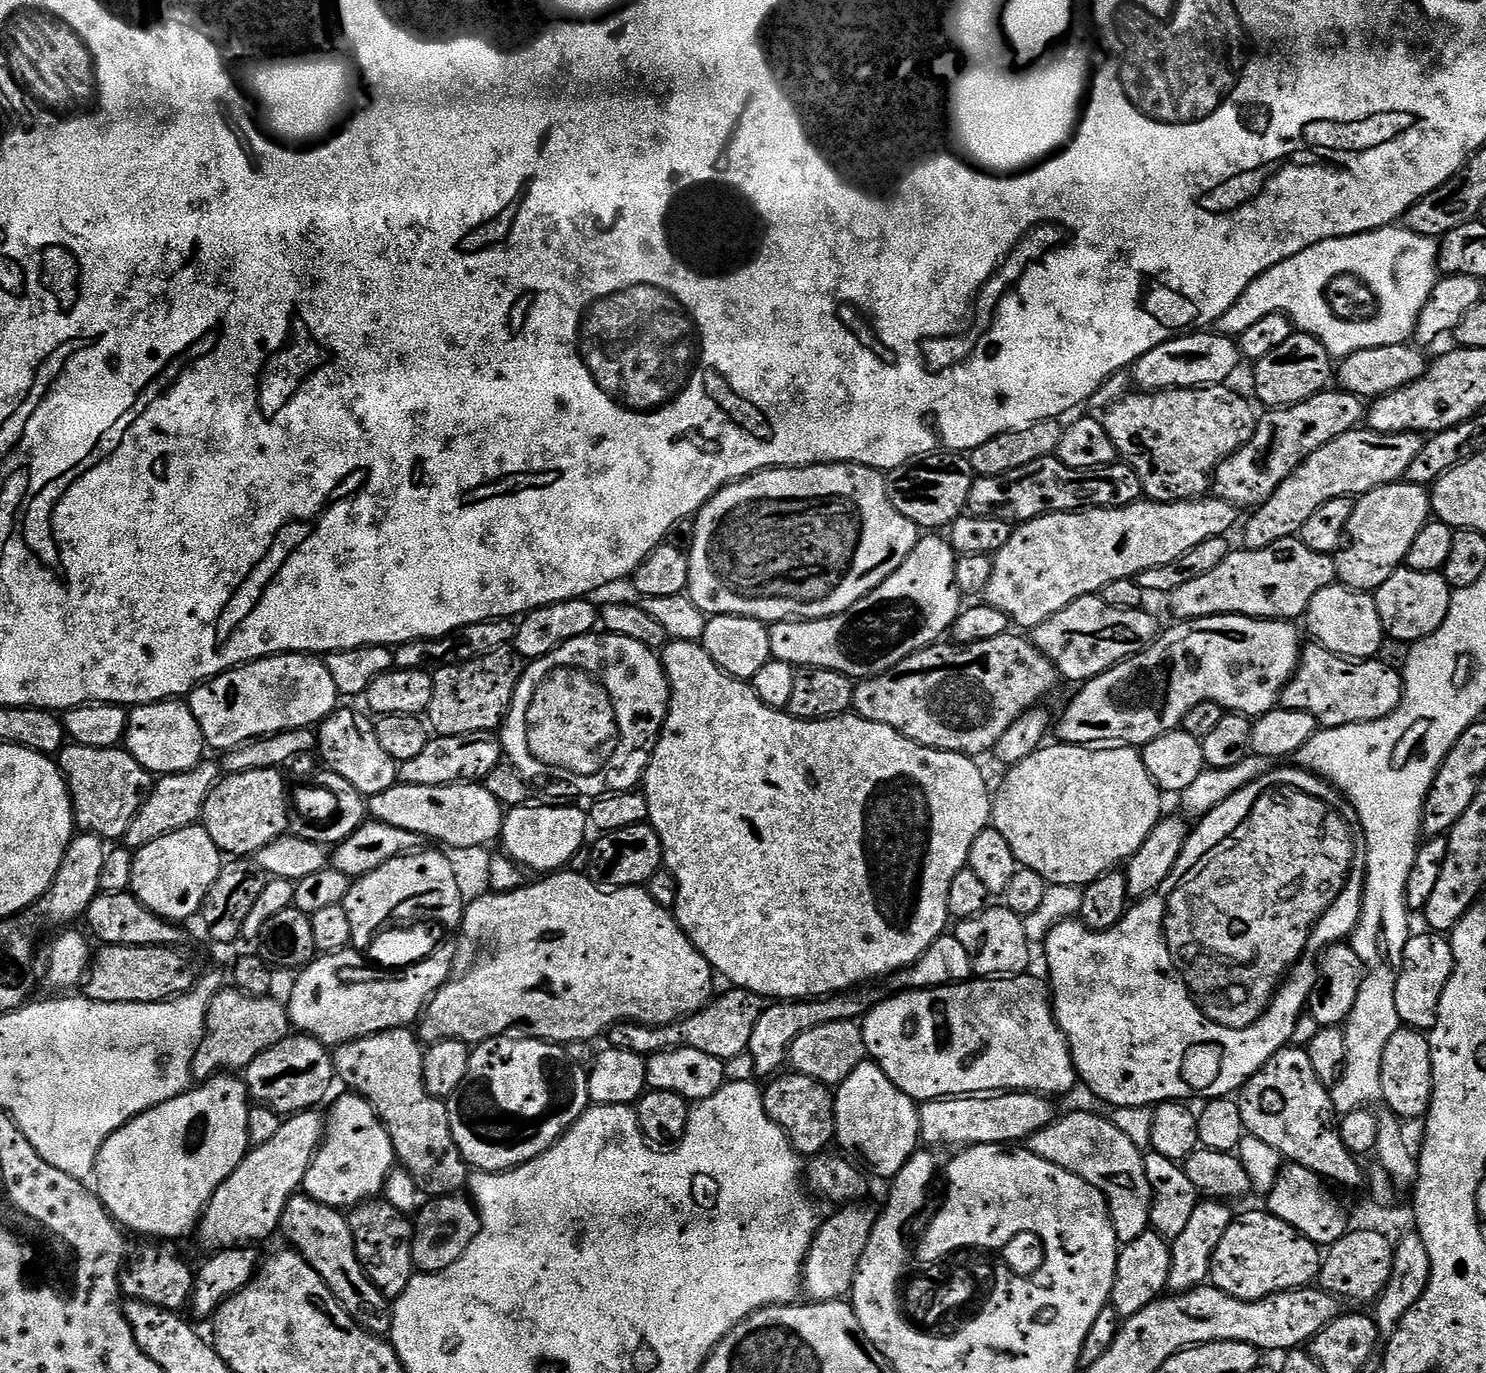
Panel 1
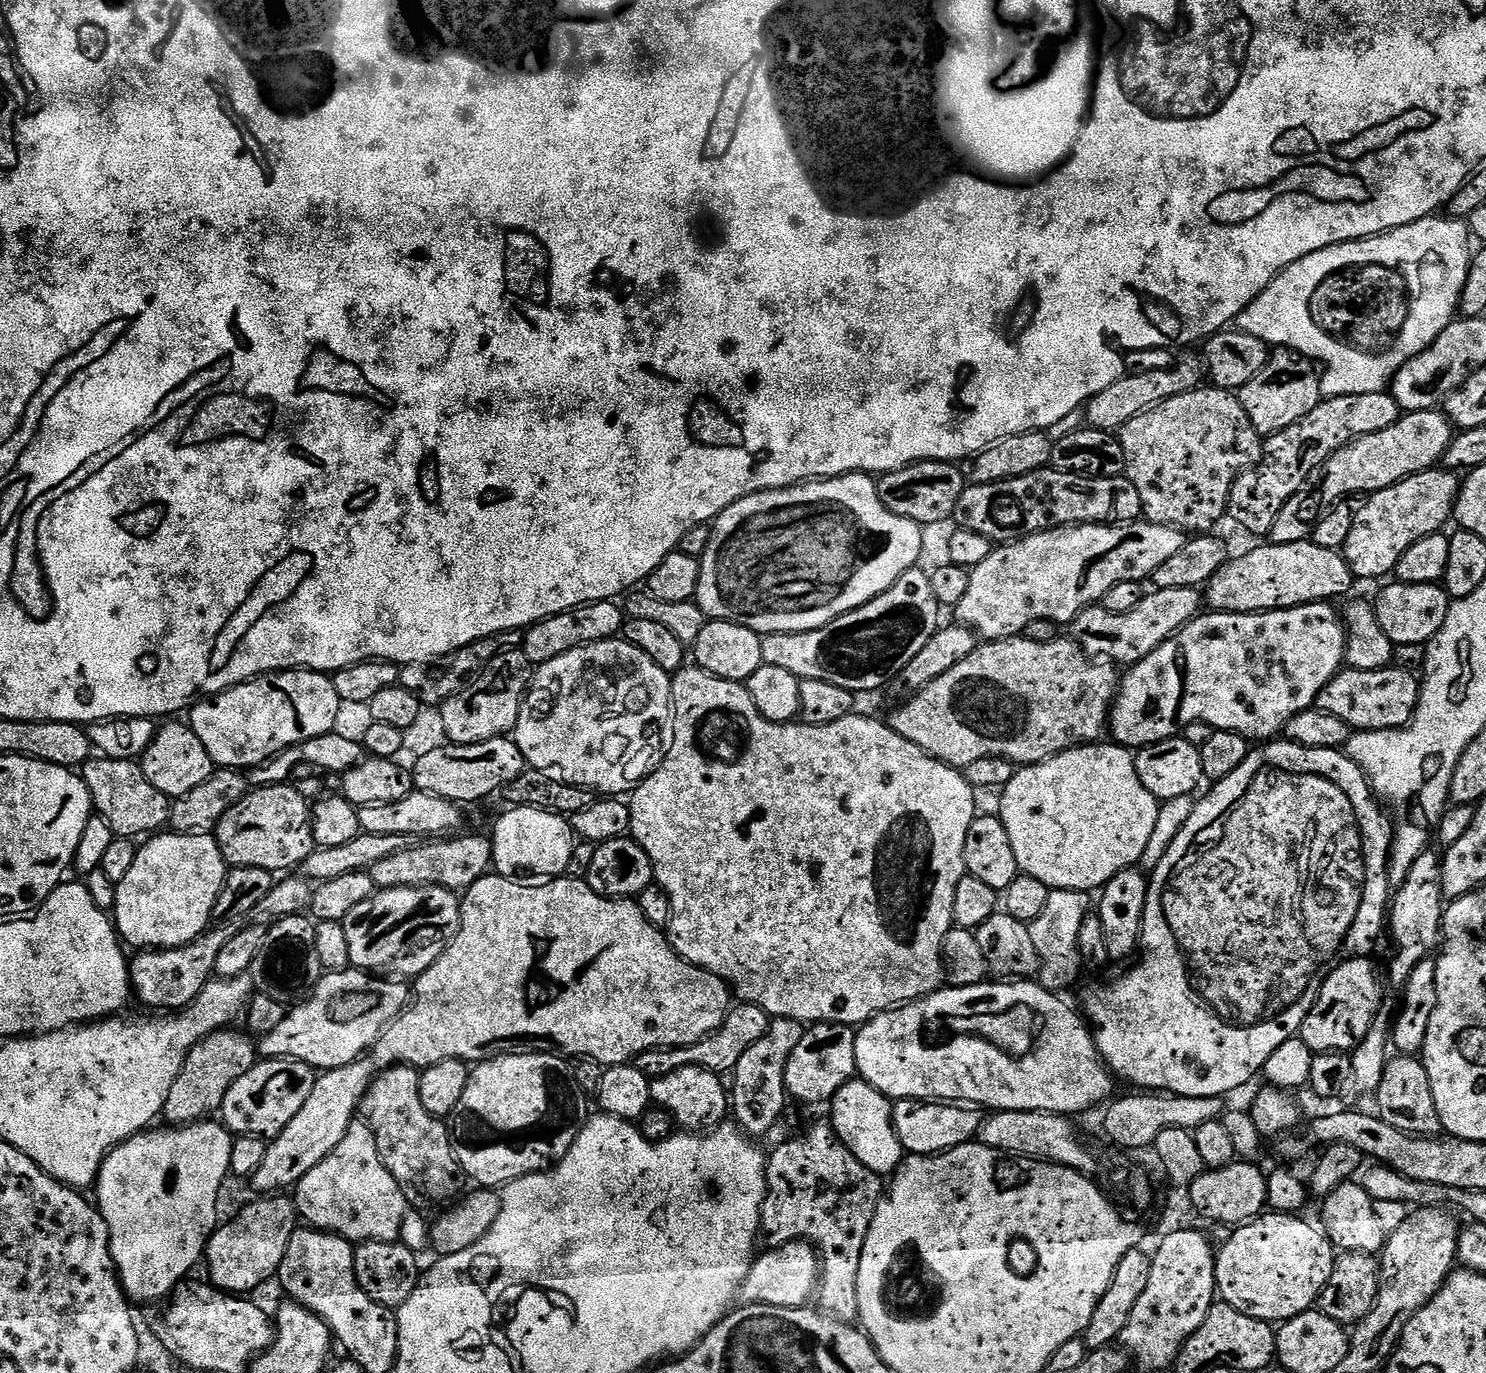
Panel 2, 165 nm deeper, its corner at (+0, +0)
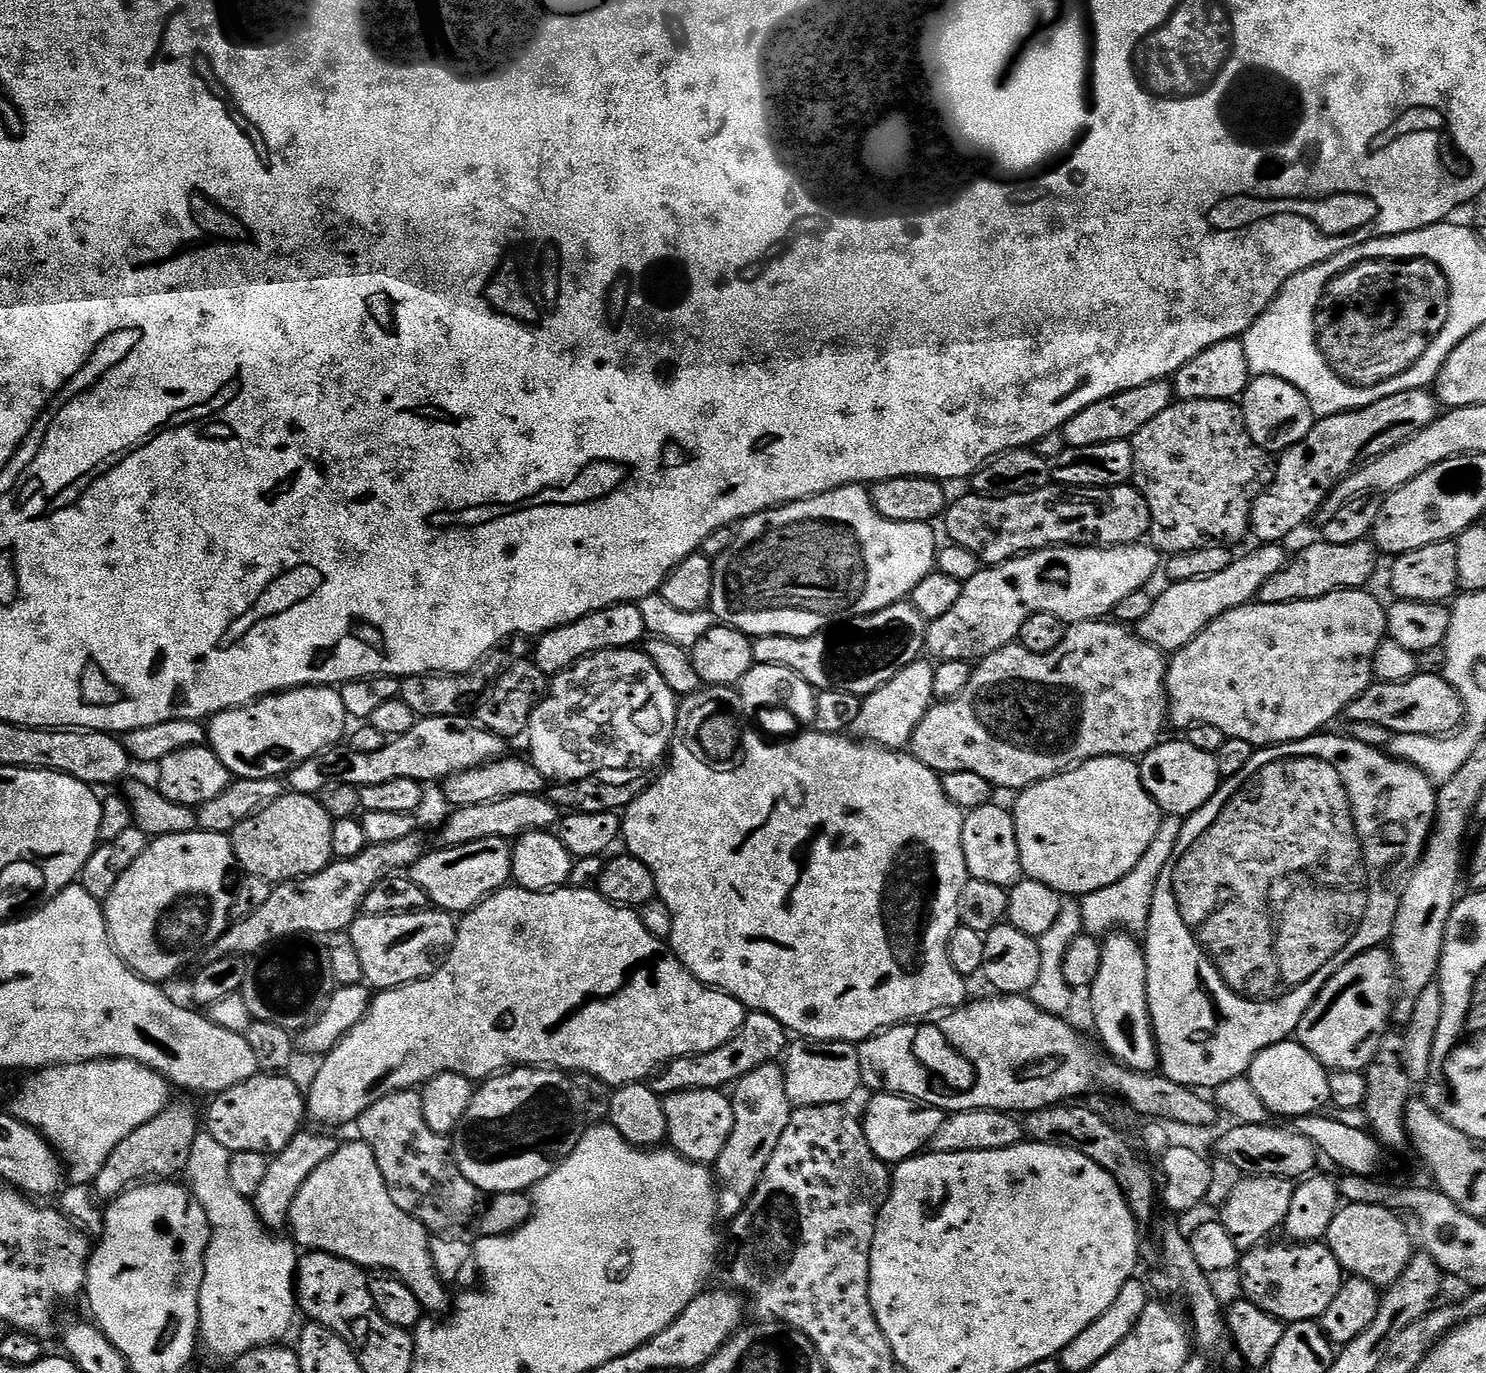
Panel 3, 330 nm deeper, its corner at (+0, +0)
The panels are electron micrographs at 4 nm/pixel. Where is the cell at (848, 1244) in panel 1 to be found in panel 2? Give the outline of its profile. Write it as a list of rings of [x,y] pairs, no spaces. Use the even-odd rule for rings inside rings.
[[[803,1239],[792,1240],[788,1244],[773,1247],[772,1252],[757,1255],[752,1262],[750,1274],[740,1287],[739,1299],[744,1304],[765,1304],[766,1306],[786,1306],[802,1308],[813,1299],[820,1279],[820,1258],[811,1243]]]

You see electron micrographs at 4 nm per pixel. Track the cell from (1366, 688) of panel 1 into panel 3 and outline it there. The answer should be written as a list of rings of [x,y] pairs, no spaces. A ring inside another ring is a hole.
[[[1417,674],[1406,682],[1373,682],[1346,713],[1351,722],[1367,722],[1398,736],[1446,736],[1464,723],[1466,713],[1460,695],[1443,675]]]

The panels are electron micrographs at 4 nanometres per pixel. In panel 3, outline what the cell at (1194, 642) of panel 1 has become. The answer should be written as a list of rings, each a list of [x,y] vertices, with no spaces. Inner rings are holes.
[[[1346,588],[1339,592],[1326,594],[1322,598],[1299,600],[1289,604],[1253,602],[1244,604],[1241,608],[1230,610],[1226,614],[1222,614],[1214,622],[1210,622],[1210,626],[1206,626],[1206,630],[1202,630],[1202,634],[1198,634],[1198,638],[1194,638],[1186,647],[1179,648],[1171,659],[1167,661],[1168,679],[1166,687],[1168,690],[1168,702],[1166,716],[1170,721],[1171,727],[1173,724],[1176,728],[1187,730],[1194,724],[1218,726],[1218,730],[1222,730],[1222,734],[1227,739],[1242,738],[1242,742],[1250,742],[1253,749],[1256,750],[1277,744],[1293,744],[1295,740],[1305,740],[1317,735],[1321,730],[1327,729],[1324,727],[1335,716],[1343,717],[1348,711],[1350,702],[1354,702],[1354,698],[1358,698],[1358,694],[1362,694],[1362,690],[1366,690],[1374,682],[1372,663],[1378,646],[1386,639],[1388,614],[1385,605],[1383,603],[1380,605],[1370,593],[1371,591],[1359,588]]]

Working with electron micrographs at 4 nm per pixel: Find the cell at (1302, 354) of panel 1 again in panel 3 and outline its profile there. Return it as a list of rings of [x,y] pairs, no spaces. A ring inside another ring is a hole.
[[[1277,376],[1249,379],[1242,397],[1242,411],[1244,425],[1252,441],[1262,450],[1273,454],[1285,452],[1290,446],[1302,443],[1318,419],[1312,412],[1310,402],[1306,402],[1306,394],[1302,394],[1298,386]]]

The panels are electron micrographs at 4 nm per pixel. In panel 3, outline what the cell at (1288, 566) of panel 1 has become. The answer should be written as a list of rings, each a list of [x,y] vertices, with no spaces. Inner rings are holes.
[[[1371,539],[1350,542],[1350,546],[1334,546],[1317,542],[1308,544],[1300,553],[1291,557],[1290,563],[1266,586],[1262,586],[1258,600],[1262,604],[1289,604],[1299,600],[1313,600],[1322,598],[1331,592],[1339,592],[1346,588],[1359,588],[1361,590],[1369,587],[1372,575],[1376,572],[1376,556],[1378,549]]]

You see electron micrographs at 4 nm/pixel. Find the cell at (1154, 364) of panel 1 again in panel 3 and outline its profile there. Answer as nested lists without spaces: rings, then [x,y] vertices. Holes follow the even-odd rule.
[[[1155,380],[1146,382],[1146,386],[1134,386],[1134,390],[1126,390],[1114,394],[1110,398],[1102,398],[1102,402],[1094,402],[1086,406],[1074,418],[1065,422],[1062,429],[1064,442],[1067,447],[1077,448],[1078,446],[1098,446],[1102,442],[1118,442],[1119,440],[1131,440],[1162,410],[1166,410],[1174,403],[1174,388],[1168,380]]]

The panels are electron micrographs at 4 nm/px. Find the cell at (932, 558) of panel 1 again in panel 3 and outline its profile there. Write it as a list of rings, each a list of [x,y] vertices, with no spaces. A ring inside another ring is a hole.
[[[901,602],[868,616],[837,622],[813,636],[757,636],[752,640],[752,658],[757,664],[786,666],[821,692],[846,690],[863,698],[886,686],[898,670],[921,659],[925,631],[922,614],[911,602]]]

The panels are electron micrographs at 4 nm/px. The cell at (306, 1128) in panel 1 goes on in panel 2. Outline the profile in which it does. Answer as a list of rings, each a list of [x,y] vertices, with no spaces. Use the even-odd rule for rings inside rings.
[[[495,874],[483,876],[478,878],[478,882],[474,882],[463,893],[460,902],[460,929],[458,934],[448,943],[447,950],[436,959],[434,966],[427,968],[421,976],[415,977],[414,999],[411,1003],[381,1032],[375,1044],[360,1059],[341,1068],[329,1068],[323,1074],[317,1075],[314,1090],[310,1094],[310,1098],[306,1098],[306,1106],[302,1106],[302,1110],[298,1110],[298,1114],[294,1114],[294,1118],[290,1118],[290,1123],[287,1124],[286,1130],[282,1130],[282,1134],[271,1137],[266,1150],[266,1159],[262,1162],[262,1166],[258,1166],[255,1174],[250,1177],[250,1184],[257,1188],[257,1193],[276,1194],[281,1190],[291,1189],[303,1176],[310,1174],[310,1170],[314,1170],[314,1166],[318,1166],[318,1162],[322,1162],[322,1158],[330,1155],[334,1146],[338,1146],[338,1142],[342,1142],[342,1138],[346,1138],[346,1130],[354,1123],[354,1117],[360,1107],[360,1099],[364,1097],[364,1092],[372,1085],[372,1081],[380,1073],[385,1072],[387,1068],[393,1068],[395,1064],[411,1064],[413,1068],[423,1070],[434,1066],[434,1062],[442,1062],[446,1058],[465,1062],[479,1062],[499,1053],[501,1051],[500,1044],[516,1046],[519,1045],[516,1044],[519,1040],[537,1040],[540,1043],[537,1045],[540,1046],[553,1044],[553,1046],[548,1046],[567,1054],[569,1057],[596,1060],[605,1066],[626,1064],[635,1061],[638,1054],[649,1052],[651,1048],[684,1048],[688,1044],[698,1043],[701,1038],[712,1032],[717,1032],[724,1024],[733,1000],[733,993],[722,978],[718,978],[712,972],[707,972],[704,968],[696,968],[690,961],[682,959],[670,947],[667,935],[649,922],[646,914],[642,914],[639,903],[635,899],[600,896],[584,878],[552,878],[547,882],[528,883]]]

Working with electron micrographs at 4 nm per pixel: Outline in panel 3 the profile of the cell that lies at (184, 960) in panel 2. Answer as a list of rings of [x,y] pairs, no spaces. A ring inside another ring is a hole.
[[[417,830],[406,834],[406,838],[398,838],[398,842],[369,844],[362,854],[354,858],[333,859],[318,874],[277,883],[266,906],[254,910],[250,918],[229,923],[228,929],[208,948],[207,962],[218,962],[218,958],[227,956],[251,958],[267,944],[286,940],[290,936],[327,938],[332,932],[351,929],[357,916],[361,915],[366,894],[370,894],[382,878],[411,869],[412,864],[429,851],[430,844],[424,841],[422,832]]]

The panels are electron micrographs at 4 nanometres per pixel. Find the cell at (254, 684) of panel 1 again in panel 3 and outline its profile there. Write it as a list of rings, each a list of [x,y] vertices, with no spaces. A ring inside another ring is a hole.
[[[313,686],[311,688],[290,688],[287,692],[274,692],[271,696],[262,696],[251,704],[243,704],[241,708],[227,708],[207,721],[207,747],[232,772],[233,777],[242,780],[258,778],[283,777],[297,768],[306,758],[314,758],[314,754],[325,752],[328,748],[337,747],[340,740],[349,731],[350,717],[346,714],[346,706],[342,706],[339,691],[332,686]]]

